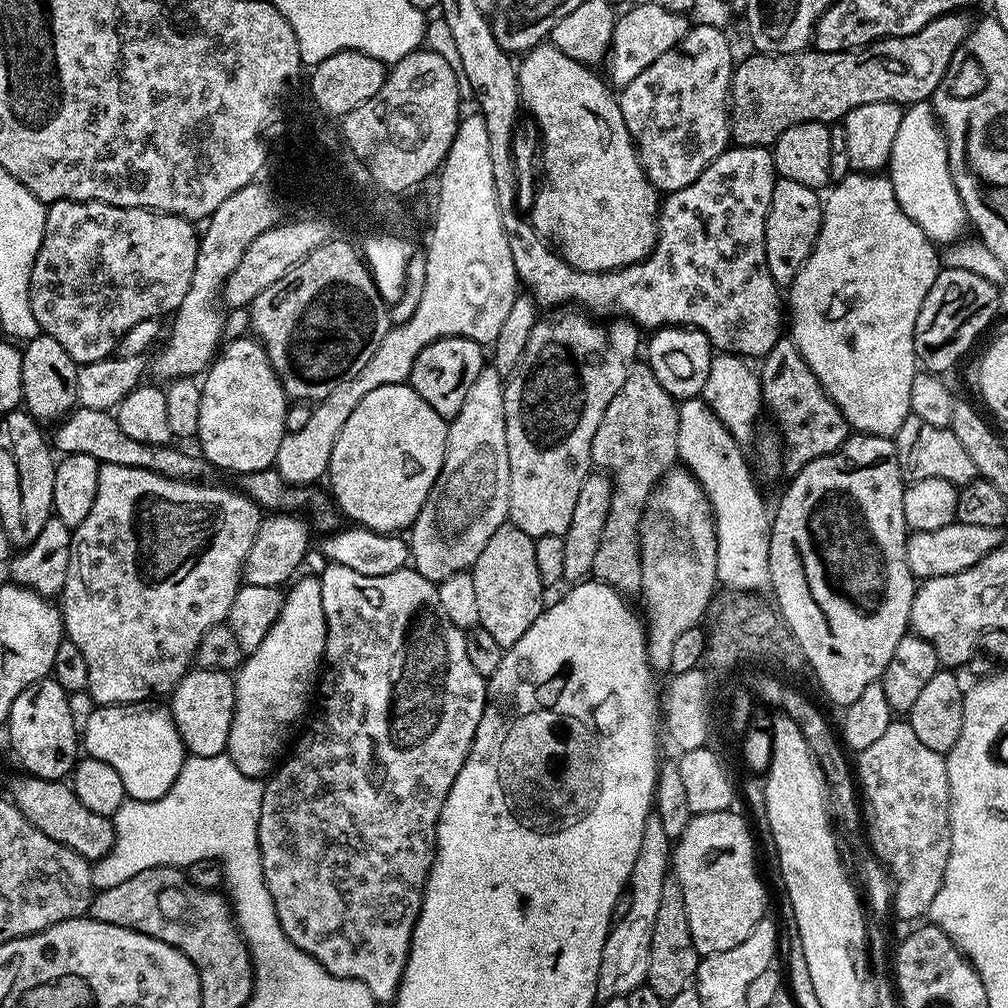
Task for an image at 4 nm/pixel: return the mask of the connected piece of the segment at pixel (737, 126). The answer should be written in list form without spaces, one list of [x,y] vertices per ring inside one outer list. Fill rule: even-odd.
[[[963,11],[948,12],[934,22],[922,26],[920,32],[909,36],[891,36],[875,40],[863,48],[852,48],[848,52],[817,52],[805,50],[794,54],[751,54],[732,69],[730,93],[730,136],[742,148],[768,148],[790,126],[817,120],[819,124],[831,125],[843,121],[844,115],[866,102],[894,102],[901,106],[928,100],[942,82],[958,46],[967,38],[970,20]]]

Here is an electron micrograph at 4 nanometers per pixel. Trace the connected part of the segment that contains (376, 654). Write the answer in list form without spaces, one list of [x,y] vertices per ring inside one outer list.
[[[328,562],[323,566],[324,573],[319,573],[318,579],[322,586],[322,608],[328,623],[328,633],[322,679],[318,684],[320,709],[317,710],[316,717],[315,712],[311,717],[312,725],[310,720],[303,729],[304,737],[302,732],[290,755],[267,777],[264,784],[260,811],[260,857],[278,922],[286,938],[290,938],[294,946],[313,956],[330,974],[362,982],[362,986],[370,990],[376,1001],[392,1002],[395,1001],[400,979],[406,970],[424,887],[436,861],[438,818],[442,814],[446,794],[450,794],[450,786],[454,786],[454,778],[458,778],[458,770],[462,770],[466,758],[472,752],[474,734],[478,734],[478,722],[482,722],[482,710],[488,701],[488,681],[470,663],[466,654],[465,629],[454,626],[454,622],[450,622],[450,618],[446,616],[446,610],[442,610],[442,602],[438,602],[437,585],[422,578],[422,574],[418,574],[415,568],[409,566],[394,570],[394,574],[371,576],[358,574],[358,570],[350,570],[350,566],[341,564]]]

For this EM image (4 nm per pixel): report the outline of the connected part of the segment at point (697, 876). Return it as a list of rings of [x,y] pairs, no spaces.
[[[736,810],[695,814],[686,830],[682,830],[679,840],[675,841],[670,868],[682,886],[690,938],[694,938],[694,946],[701,957],[722,954],[722,950],[738,946],[738,942],[747,938],[750,930],[765,919],[768,892],[756,869],[758,844],[750,824],[749,828]]]

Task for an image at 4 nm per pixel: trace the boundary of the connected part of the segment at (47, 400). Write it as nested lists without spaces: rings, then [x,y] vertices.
[[[43,334],[23,345],[20,353],[22,358],[22,397],[23,407],[38,422],[54,420],[60,422],[77,407],[76,395],[78,394],[78,378],[76,377],[78,366],[62,350],[62,342]]]

